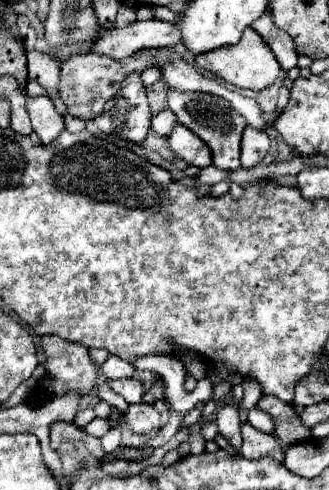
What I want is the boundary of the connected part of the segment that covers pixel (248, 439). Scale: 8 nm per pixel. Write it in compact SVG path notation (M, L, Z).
M242 422L240 432L242 432L242 450L240 450L240 454L244 458L256 460L260 456L270 456L278 462L284 462L282 446L278 444L278 440L272 434L260 432L254 426L250 426L248 422Z

